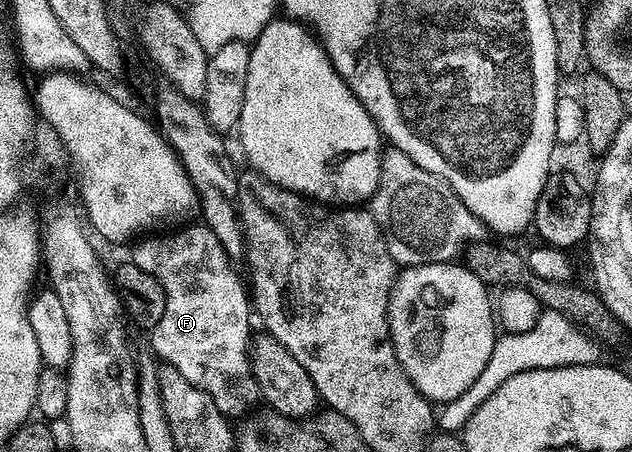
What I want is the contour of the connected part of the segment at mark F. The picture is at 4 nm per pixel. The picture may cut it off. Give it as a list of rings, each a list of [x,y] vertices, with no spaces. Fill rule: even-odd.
[[[194,222],[165,234],[150,234],[133,245],[132,262],[140,270],[148,270],[164,286],[166,305],[164,318],[149,333],[150,344],[159,356],[159,361],[172,365],[188,382],[202,388],[216,402],[221,412],[233,414],[242,408],[246,400],[259,395],[258,384],[250,372],[248,353],[250,351],[250,316],[252,320],[252,300],[247,285],[238,277],[236,269],[230,265],[231,253],[227,245],[207,228],[205,223]]]

